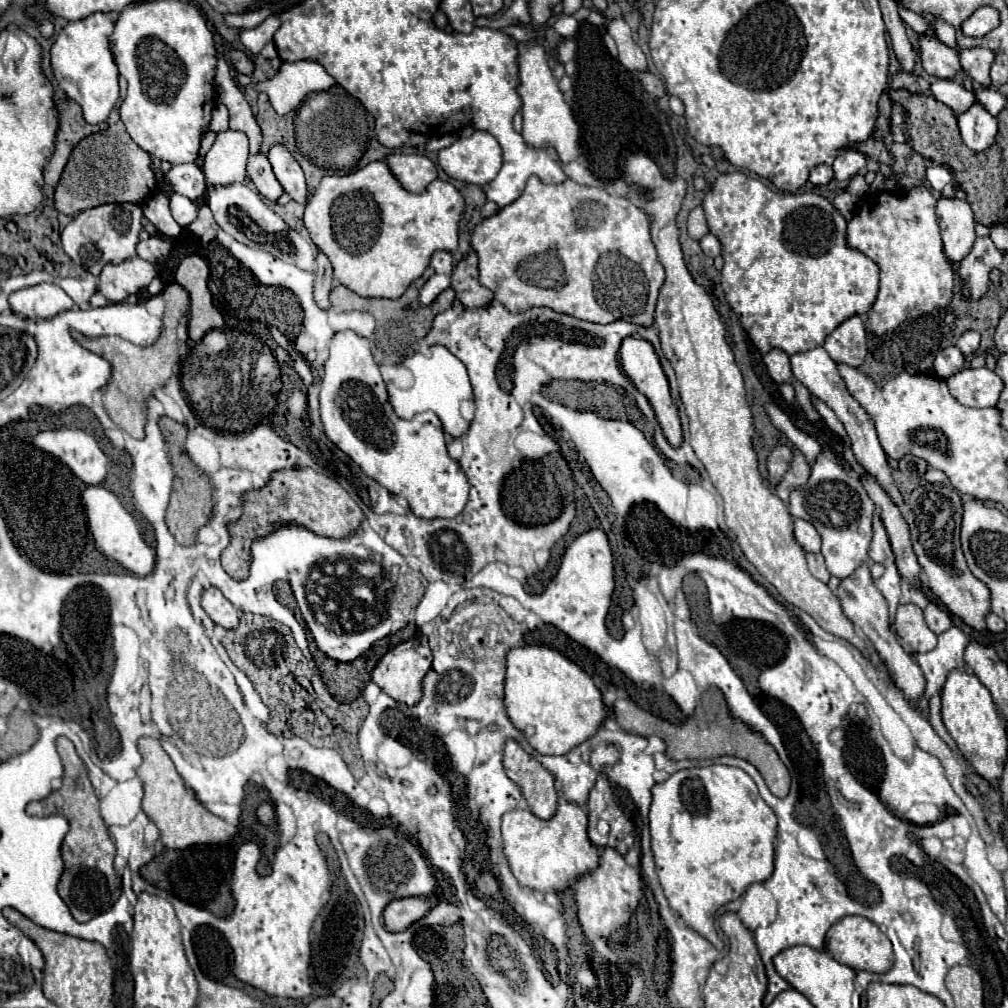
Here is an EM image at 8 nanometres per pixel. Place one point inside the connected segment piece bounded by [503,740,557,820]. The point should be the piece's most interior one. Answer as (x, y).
(536, 783)

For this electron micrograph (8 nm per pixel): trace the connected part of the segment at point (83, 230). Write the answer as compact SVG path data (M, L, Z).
M101 204L89 210L79 212L63 230L61 230L61 244L69 258L89 270L93 276L99 276L103 266L123 262L135 256L135 246L139 242L139 230L143 218L143 210L139 204Z

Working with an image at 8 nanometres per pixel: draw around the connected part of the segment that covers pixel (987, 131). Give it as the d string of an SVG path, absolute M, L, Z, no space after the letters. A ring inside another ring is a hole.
M975 102L969 110L957 114L957 122L961 128L963 142L971 150L981 152L993 144L993 138L997 134L997 120L981 104Z

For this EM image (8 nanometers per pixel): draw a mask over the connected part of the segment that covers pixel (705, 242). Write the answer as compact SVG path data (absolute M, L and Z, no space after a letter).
M705 234L705 236L701 238L701 248L703 248L703 252L705 252L707 256L711 256L711 258L717 258L719 252L721 252L721 244L719 244L719 240L717 240L713 234Z

